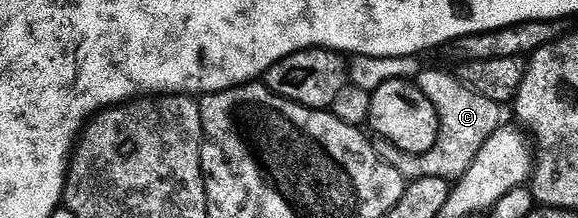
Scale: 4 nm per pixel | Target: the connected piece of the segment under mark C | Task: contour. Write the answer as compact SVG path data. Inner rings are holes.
M441 72L437 76L437 96L435 92L435 103L441 129L439 138L431 150L422 156L412 156L401 152L401 164L391 160L391 166L399 170L399 174L405 176L406 181L412 182L423 178L443 178L450 182L456 181L465 175L465 172L475 162L479 150L495 134L495 130L503 127L501 120L502 105L491 102L491 98L483 98L477 89L466 84L464 79L452 76L449 72Z

